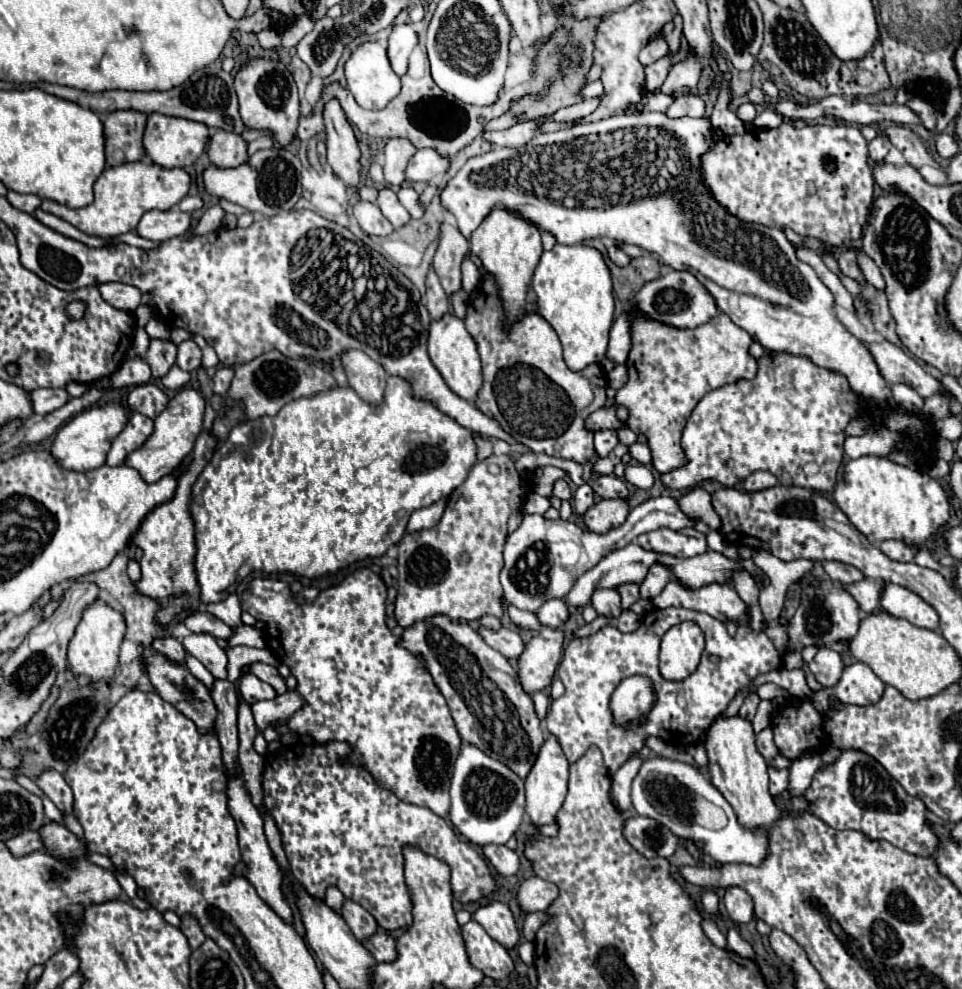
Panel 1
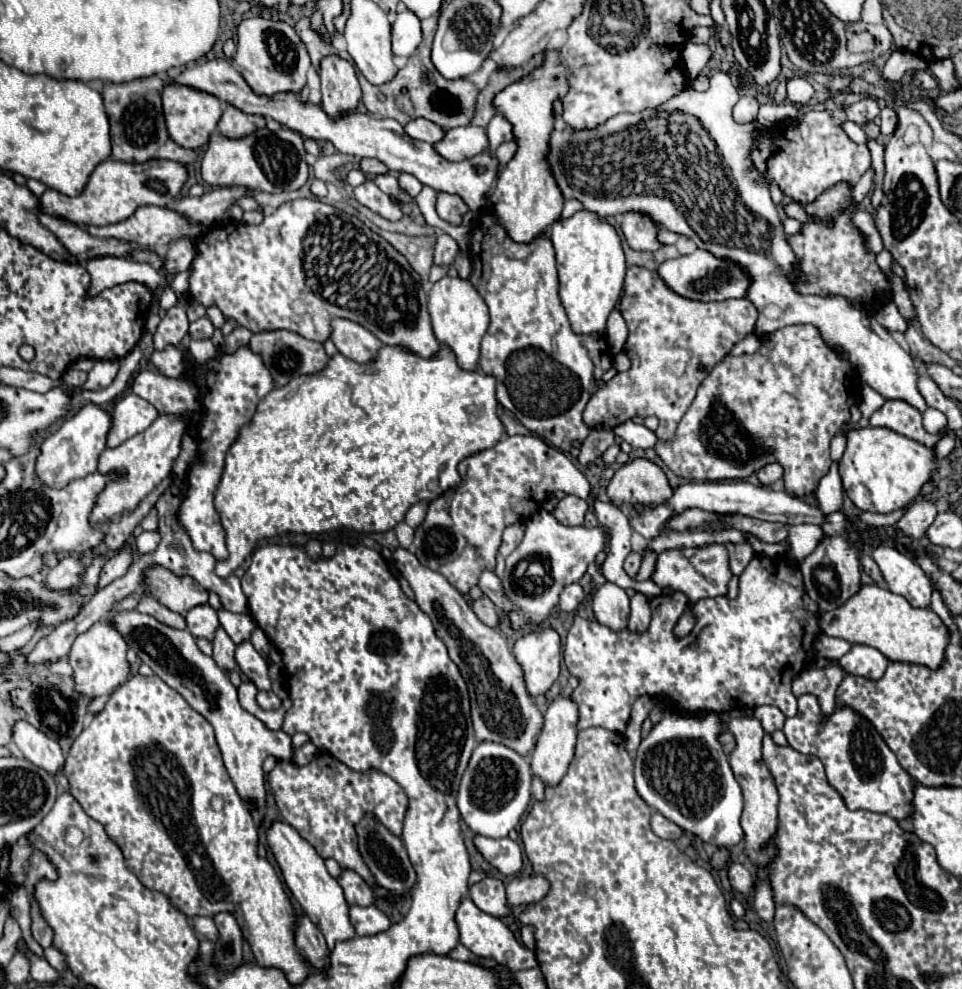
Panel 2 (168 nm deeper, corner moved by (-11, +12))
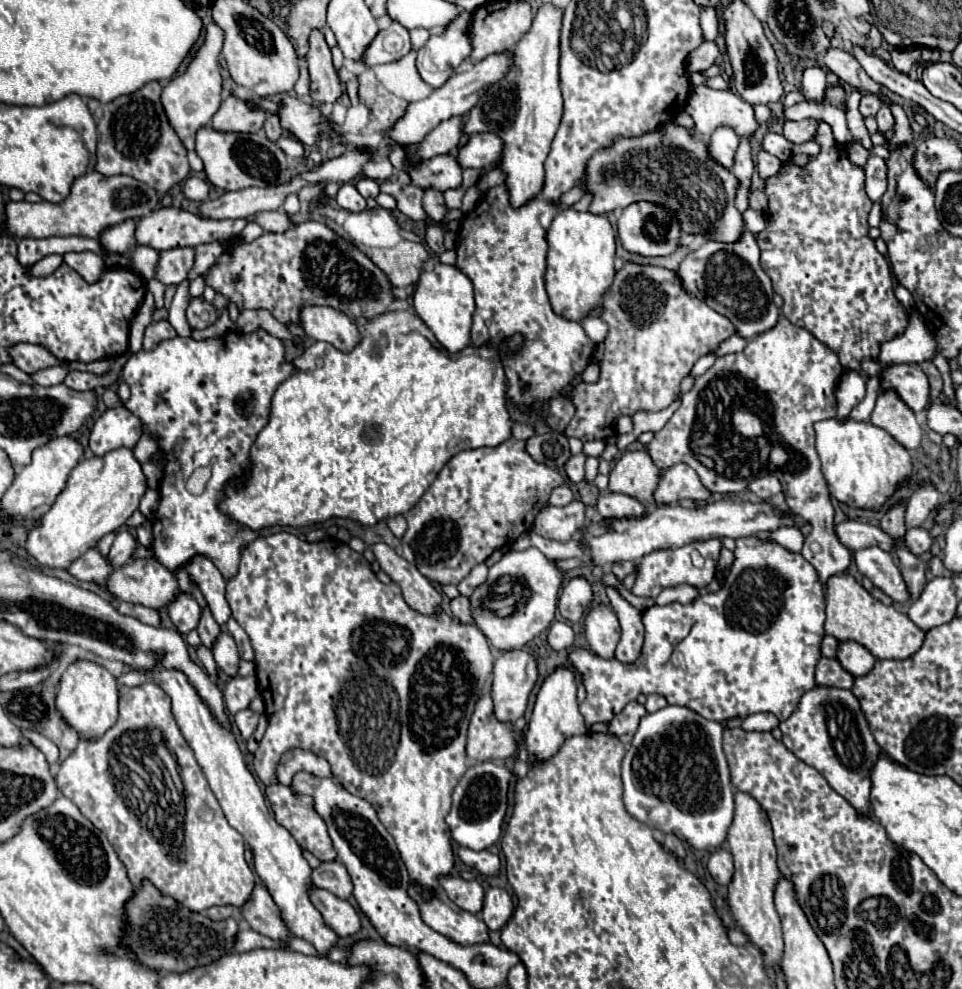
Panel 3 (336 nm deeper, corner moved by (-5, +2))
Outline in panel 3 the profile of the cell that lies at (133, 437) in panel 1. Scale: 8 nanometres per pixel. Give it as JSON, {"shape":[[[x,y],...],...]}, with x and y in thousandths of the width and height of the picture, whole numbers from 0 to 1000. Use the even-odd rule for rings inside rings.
{"shape":[[[126,408],[109,415],[101,423],[93,441],[93,453],[99,461],[107,461],[126,451],[138,453],[147,441],[149,429],[144,429],[144,423],[136,421],[136,417],[132,417],[132,413]]]}

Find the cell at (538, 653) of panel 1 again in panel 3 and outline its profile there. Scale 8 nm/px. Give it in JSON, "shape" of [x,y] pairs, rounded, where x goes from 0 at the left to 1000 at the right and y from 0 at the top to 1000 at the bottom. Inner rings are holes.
{"shape":[[[527,657],[515,667],[512,710],[519,728],[535,730],[546,722],[550,702],[560,686],[558,665],[550,657]]]}

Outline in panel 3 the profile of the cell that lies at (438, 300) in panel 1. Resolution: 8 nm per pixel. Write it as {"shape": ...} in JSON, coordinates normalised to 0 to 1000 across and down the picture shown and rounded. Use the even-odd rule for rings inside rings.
{"shape":[[[450,224],[444,229],[444,249],[450,257],[460,257],[463,255],[463,249],[460,249],[460,233]]]}

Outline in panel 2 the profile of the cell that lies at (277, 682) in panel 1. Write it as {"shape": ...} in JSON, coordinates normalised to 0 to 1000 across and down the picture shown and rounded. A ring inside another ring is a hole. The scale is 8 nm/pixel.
{"shape":[[[267,635],[261,639],[259,649],[263,651],[263,655],[265,655],[271,663],[275,663],[275,661],[280,659],[280,655],[282,655],[282,651],[280,651],[280,647],[278,647],[275,639],[273,639],[273,637],[267,637]]]}

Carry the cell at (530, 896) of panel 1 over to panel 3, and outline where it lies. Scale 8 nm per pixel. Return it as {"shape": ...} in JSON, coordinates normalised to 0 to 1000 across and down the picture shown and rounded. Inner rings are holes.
{"shape":[[[508,898],[504,902],[504,916],[500,922],[508,940],[521,940],[533,924],[533,910],[523,898]]]}

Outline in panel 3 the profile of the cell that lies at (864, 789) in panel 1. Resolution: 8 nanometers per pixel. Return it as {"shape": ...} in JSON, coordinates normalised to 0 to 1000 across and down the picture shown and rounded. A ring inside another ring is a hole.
{"shape":[[[847,694],[833,704],[826,720],[810,732],[814,752],[831,768],[849,777],[862,795],[876,805],[891,821],[905,821],[905,777],[914,768],[916,756],[912,754],[903,732],[895,722],[891,706],[883,698]]]}

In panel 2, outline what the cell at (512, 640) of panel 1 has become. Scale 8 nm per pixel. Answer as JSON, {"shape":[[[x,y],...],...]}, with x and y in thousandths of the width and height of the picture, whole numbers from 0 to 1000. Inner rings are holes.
{"shape":[[[500,603],[500,605],[492,607],[490,615],[492,615],[492,619],[496,621],[496,625],[498,625],[502,631],[506,631],[506,633],[517,633],[517,631],[519,631],[517,615],[515,615],[515,611],[512,611],[506,603]]]}

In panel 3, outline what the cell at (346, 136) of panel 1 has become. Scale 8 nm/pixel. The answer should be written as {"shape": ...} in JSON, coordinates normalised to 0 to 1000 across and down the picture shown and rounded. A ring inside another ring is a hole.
{"shape":[[[323,32],[321,55],[319,55],[321,75],[323,75],[323,99],[334,105],[348,105],[357,97],[359,85],[352,79],[346,63],[344,51],[334,32]]]}

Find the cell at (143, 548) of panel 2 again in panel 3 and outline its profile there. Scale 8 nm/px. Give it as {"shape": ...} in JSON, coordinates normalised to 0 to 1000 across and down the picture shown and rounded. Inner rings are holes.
{"shape":[[[151,528],[149,532],[142,534],[142,548],[144,548],[147,552],[151,552],[151,554],[157,554],[159,542],[157,542],[157,530],[155,530],[155,528]]]}

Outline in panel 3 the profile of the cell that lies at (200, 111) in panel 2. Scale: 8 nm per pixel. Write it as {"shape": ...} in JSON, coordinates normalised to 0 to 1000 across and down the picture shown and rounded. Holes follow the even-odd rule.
{"shape":[[[226,24],[215,26],[213,47],[207,49],[201,63],[194,67],[192,75],[180,79],[167,95],[167,105],[176,119],[178,129],[190,144],[194,152],[203,148],[203,133],[211,127],[219,125],[219,119],[230,107],[230,75],[228,75],[228,55],[232,49],[232,30]]]}

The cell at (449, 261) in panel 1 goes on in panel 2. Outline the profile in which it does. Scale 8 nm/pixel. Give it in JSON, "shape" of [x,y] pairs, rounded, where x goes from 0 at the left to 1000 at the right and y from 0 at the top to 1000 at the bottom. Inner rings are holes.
{"shape":[[[456,194],[454,198],[454,216],[469,224],[469,226],[479,226],[479,218],[485,214],[485,206],[481,204],[479,198],[475,196],[463,196],[463,194]]]}

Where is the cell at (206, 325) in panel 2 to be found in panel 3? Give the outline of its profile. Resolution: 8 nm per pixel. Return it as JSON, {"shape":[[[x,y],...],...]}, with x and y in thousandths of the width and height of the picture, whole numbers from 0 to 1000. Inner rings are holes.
{"shape":[[[203,301],[196,305],[194,326],[201,334],[211,334],[211,332],[223,328],[223,324],[226,324],[226,315],[223,315],[221,307],[215,307],[211,301]]]}

